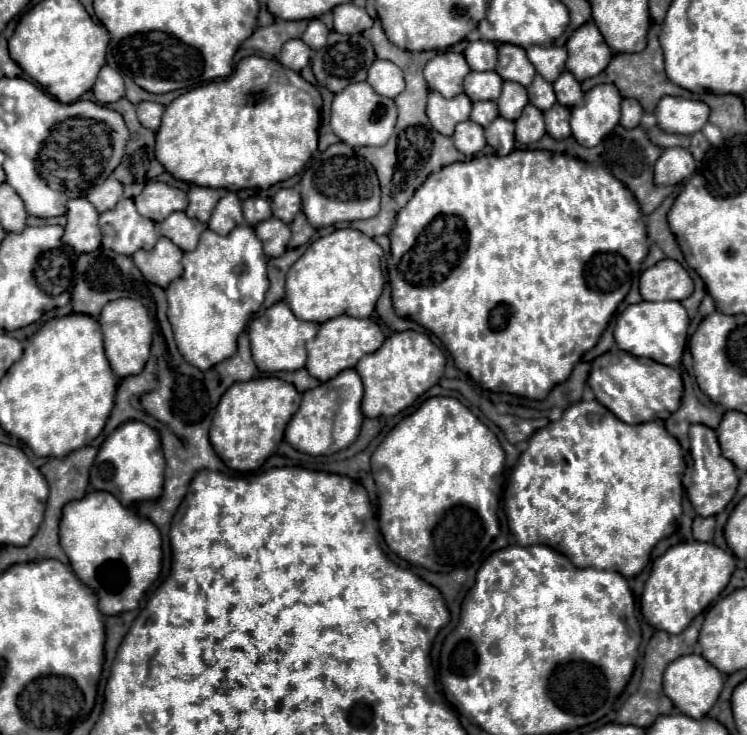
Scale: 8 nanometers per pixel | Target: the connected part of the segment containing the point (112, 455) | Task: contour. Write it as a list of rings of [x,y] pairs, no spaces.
[[[136,420],[124,422],[104,440],[90,470],[92,488],[114,494],[126,506],[158,498],[162,492],[162,482],[164,482],[164,454],[160,450],[160,438],[154,428]]]

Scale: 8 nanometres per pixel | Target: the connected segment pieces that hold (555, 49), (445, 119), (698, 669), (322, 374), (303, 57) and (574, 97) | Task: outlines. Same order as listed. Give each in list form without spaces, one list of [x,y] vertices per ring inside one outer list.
[[[530,46],[528,50],[530,62],[536,66],[536,72],[540,72],[548,82],[554,82],[558,74],[564,70],[566,62],[566,48],[564,46]]]
[[[430,90],[428,104],[426,104],[426,116],[434,130],[440,134],[452,136],[458,122],[464,122],[470,116],[472,102],[466,98],[466,94],[458,94],[454,98],[444,98],[442,94]]]
[[[686,654],[682,658],[676,658],[664,672],[664,694],[674,702],[674,706],[690,716],[690,718],[704,718],[714,702],[720,696],[724,684],[724,676],[716,666],[712,666],[704,656],[698,654]]]
[[[374,312],[368,318],[352,318],[352,316],[342,314],[338,318],[332,318],[332,320],[320,324],[316,338],[306,342],[306,350],[308,350],[306,370],[310,372],[310,376],[318,378],[320,382],[326,382],[326,380],[334,378],[338,372],[342,372],[346,368],[354,368],[364,354],[378,350],[384,342],[384,334],[377,321],[374,320],[373,314]]]
[[[288,40],[282,46],[280,62],[286,68],[292,68],[294,72],[300,72],[304,66],[310,64],[310,54],[312,54],[310,46],[306,46],[302,40]]]
[[[562,72],[560,74],[560,78],[554,82],[554,92],[556,92],[558,102],[562,106],[568,106],[568,108],[580,106],[582,98],[584,98],[580,82],[570,72]]]

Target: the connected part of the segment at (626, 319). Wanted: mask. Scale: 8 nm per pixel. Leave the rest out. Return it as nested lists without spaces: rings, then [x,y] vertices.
[[[638,302],[618,314],[614,338],[616,344],[634,356],[646,356],[660,364],[674,366],[680,362],[688,332],[688,314],[680,302]]]

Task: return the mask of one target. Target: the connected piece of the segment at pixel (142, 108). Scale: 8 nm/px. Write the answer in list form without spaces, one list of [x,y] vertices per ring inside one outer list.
[[[140,102],[136,112],[138,112],[138,120],[144,128],[154,130],[154,132],[160,128],[160,120],[162,120],[162,114],[164,114],[162,104],[158,104],[158,102]]]

